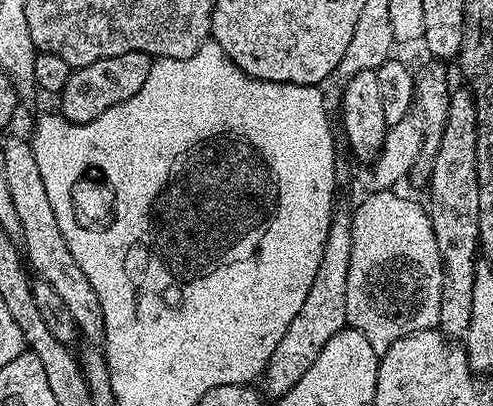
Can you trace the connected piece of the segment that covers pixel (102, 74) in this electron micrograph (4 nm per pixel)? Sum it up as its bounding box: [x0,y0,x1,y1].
[59,53,154,123]

